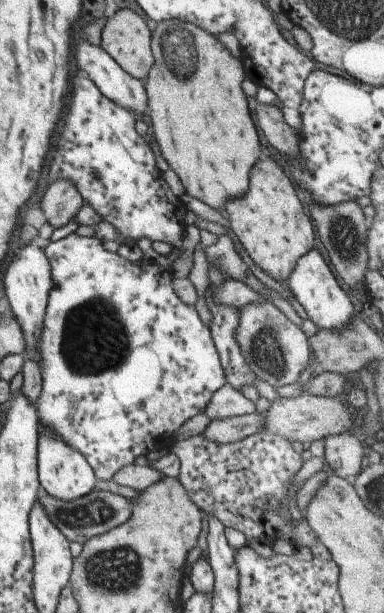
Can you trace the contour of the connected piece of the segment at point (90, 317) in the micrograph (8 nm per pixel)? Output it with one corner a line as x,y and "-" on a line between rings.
74,232
63,239
52,241
44,251
51,266
53,289
49,292
43,331
39,338
43,383
36,406
40,423
53,428
69,445
82,452
94,469
98,481
112,480
121,468
131,465
141,454
156,455
170,450
175,441
174,432
198,412
205,412
213,394
227,382
211,330
200,319
195,305
183,303
179,299
173,287
172,270
153,260
129,261
117,252
106,251
102,244
103,241
95,236
83,237

